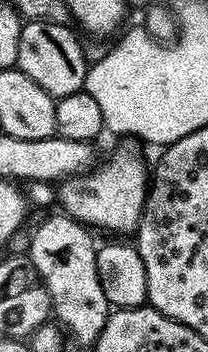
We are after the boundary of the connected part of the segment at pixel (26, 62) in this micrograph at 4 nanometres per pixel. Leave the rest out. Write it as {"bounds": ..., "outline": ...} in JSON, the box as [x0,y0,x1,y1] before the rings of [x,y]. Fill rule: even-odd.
{"bounds":[18,20,89,101],"outline":[[[33,20],[22,25],[20,34],[18,71],[33,78],[33,82],[37,82],[37,86],[55,97],[56,101],[69,98],[87,87],[89,59],[83,53],[78,38],[69,29],[67,24]]]}

